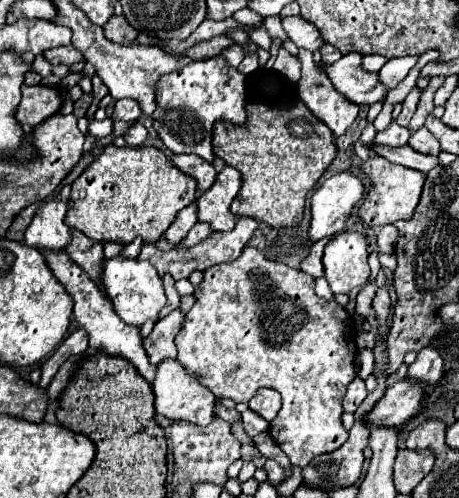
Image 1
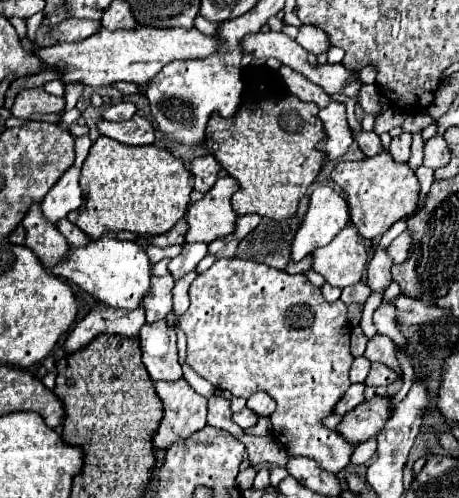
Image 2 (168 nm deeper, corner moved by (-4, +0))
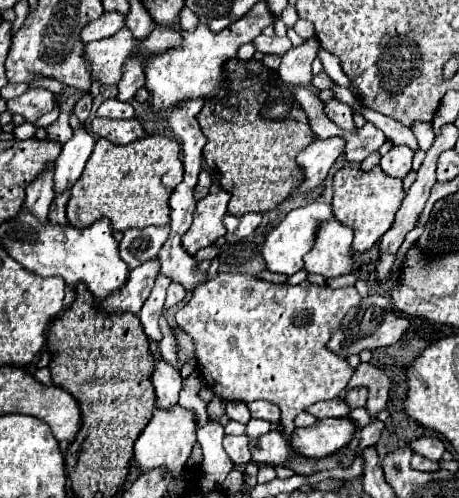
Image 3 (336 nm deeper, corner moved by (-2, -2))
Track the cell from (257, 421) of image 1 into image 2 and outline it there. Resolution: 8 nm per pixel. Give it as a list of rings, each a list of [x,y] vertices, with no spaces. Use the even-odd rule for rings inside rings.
[[[244,408],[244,410],[236,412],[236,414],[232,414],[232,420],[234,420],[240,428],[250,428],[250,426],[254,426],[254,424],[258,422],[258,416],[256,416],[254,412],[250,412],[250,408]]]

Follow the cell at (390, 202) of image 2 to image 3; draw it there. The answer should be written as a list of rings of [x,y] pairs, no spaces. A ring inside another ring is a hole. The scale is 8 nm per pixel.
[[[374,166],[370,172],[360,168],[340,168],[334,174],[334,216],[338,222],[354,230],[352,246],[356,252],[370,250],[384,236],[384,232],[392,226],[404,196],[406,192],[402,188],[402,180],[384,174],[380,166]]]

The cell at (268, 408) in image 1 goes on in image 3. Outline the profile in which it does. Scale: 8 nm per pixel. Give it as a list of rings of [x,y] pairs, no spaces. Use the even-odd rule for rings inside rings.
[[[262,400],[250,402],[248,410],[250,410],[252,418],[262,418],[262,420],[268,420],[268,422],[280,420],[280,410],[274,404],[268,404],[268,402],[262,402]]]

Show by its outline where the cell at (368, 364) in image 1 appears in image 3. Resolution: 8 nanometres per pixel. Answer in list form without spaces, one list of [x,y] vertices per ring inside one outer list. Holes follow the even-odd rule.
[[[365,407],[353,409],[348,417],[356,424],[357,431],[360,431],[370,422],[370,414]]]

